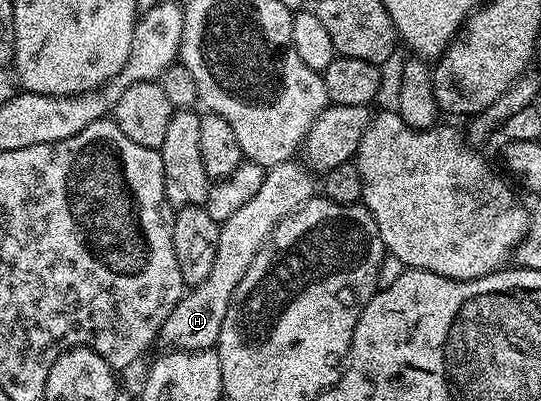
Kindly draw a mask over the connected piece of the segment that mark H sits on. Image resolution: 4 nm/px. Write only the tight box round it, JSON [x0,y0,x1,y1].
[160,159,316,351]

